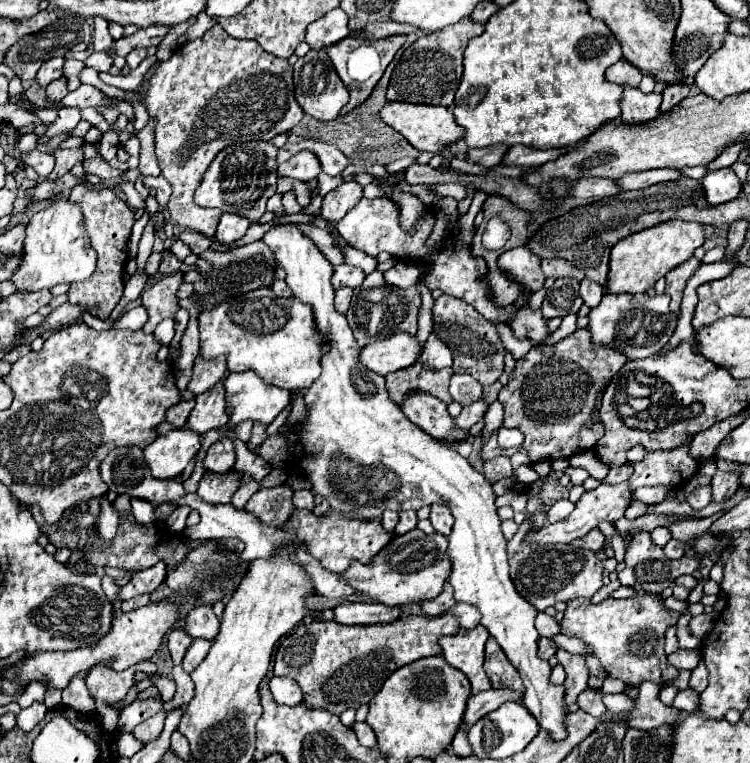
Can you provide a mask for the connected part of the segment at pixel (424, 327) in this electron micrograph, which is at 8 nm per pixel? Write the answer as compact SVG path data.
M420 278L420 282L418 282L416 286L418 286L418 288L420 288L420 292L422 292L422 304L419 310L418 331L416 337L420 344L424 344L432 332L432 308L435 300L432 298L430 290L424 290L424 288L422 288L422 278Z

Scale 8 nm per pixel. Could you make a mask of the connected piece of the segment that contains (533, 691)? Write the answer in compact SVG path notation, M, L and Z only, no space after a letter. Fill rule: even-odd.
M278 224L270 228L262 238L276 254L276 260L286 270L286 284L292 288L294 296L302 300L304 304L310 304L314 308L316 324L322 332L328 334L330 352L324 354L322 360L322 374L320 378L306 390L304 402L308 406L310 416L302 426L296 430L282 428L290 438L290 450L296 458L298 466L298 440L304 448L304 454L300 458L300 474L312 482L312 492L324 496L334 512L340 512L344 516L356 516L362 520L376 520L384 510L416 510L423 506L432 504L446 504L456 518L452 534L450 534L450 546L448 554L452 560L452 574L450 584L454 586L454 598L456 602L472 604L482 614L482 626L488 628L490 636L500 644L506 658L514 664L514 668L520 672L526 692L522 704L528 708L528 712L536 718L538 726L550 734L552 740L564 740L566 734L566 714L568 706L564 702L564 686L556 686L550 682L552 666L548 660L542 660L538 656L538 630L534 628L534 620L538 610L528 604L514 588L510 574L508 574L508 558L506 558L506 540L502 536L500 518L496 514L496 496L492 490L492 484L486 480L484 474L476 472L466 458L462 458L456 450L452 450L448 444L442 444L428 436L424 430L420 430L416 424L412 424L406 414L400 410L400 406L392 404L384 376L372 372L364 364L360 364L360 350L362 346L354 340L346 316L340 314L334 308L334 286L332 286L332 274L334 266L328 264L324 254L318 250L318 246L306 238L296 224Z

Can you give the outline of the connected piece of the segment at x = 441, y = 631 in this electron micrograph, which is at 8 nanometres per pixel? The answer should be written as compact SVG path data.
M448 612L436 618L402 616L388 624L368 624L368 626L344 626L336 622L312 622L310 626L300 624L294 634L286 636L280 642L276 652L276 662L274 662L274 676L294 678L304 692L304 704L308 704L308 708L324 708L340 714L346 708L358 708L362 704L368 704L382 688L384 680L400 666L406 666L424 656L440 654L442 648L438 646L438 638L452 636L458 630L460 630L458 618Z

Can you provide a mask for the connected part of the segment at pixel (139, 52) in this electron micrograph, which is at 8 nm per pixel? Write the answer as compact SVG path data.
M144 48L132 50L132 52L126 56L126 68L122 68L122 74L128 74L130 68L136 68L136 66L144 60L144 56L146 56L146 50L144 50Z

